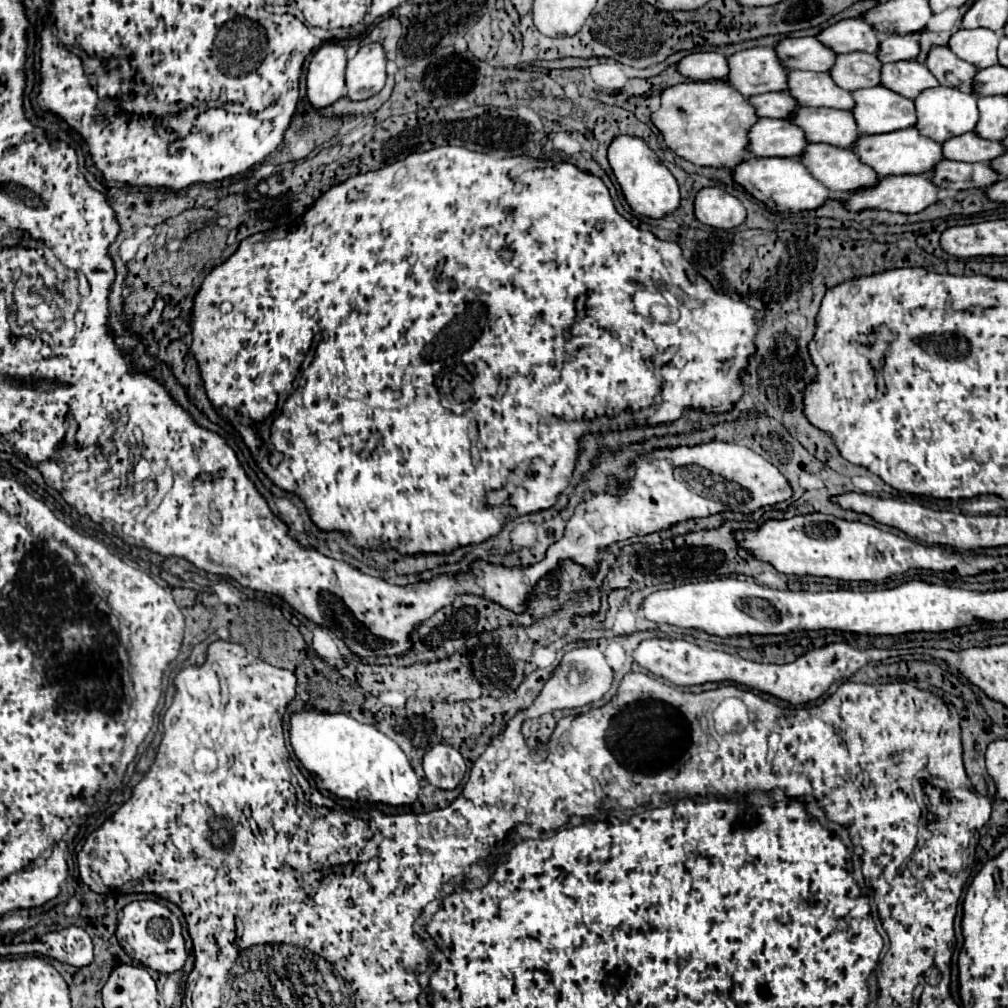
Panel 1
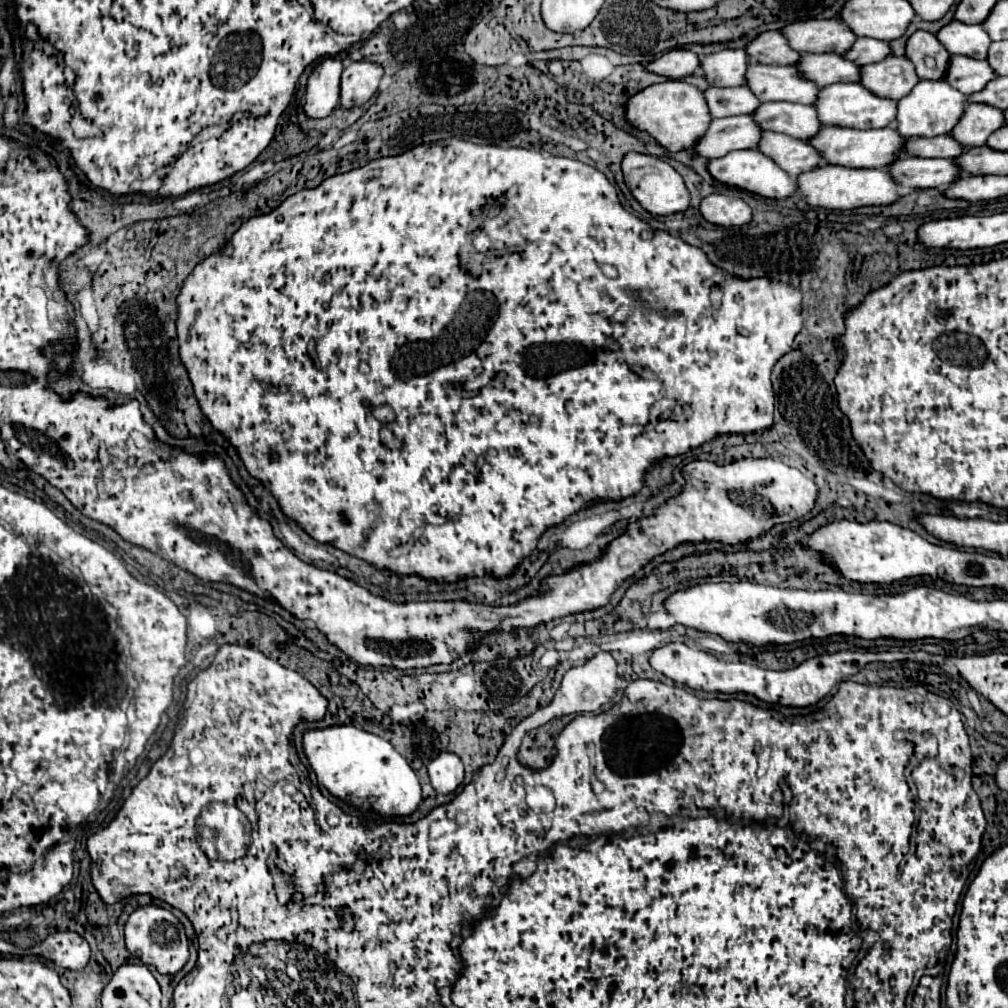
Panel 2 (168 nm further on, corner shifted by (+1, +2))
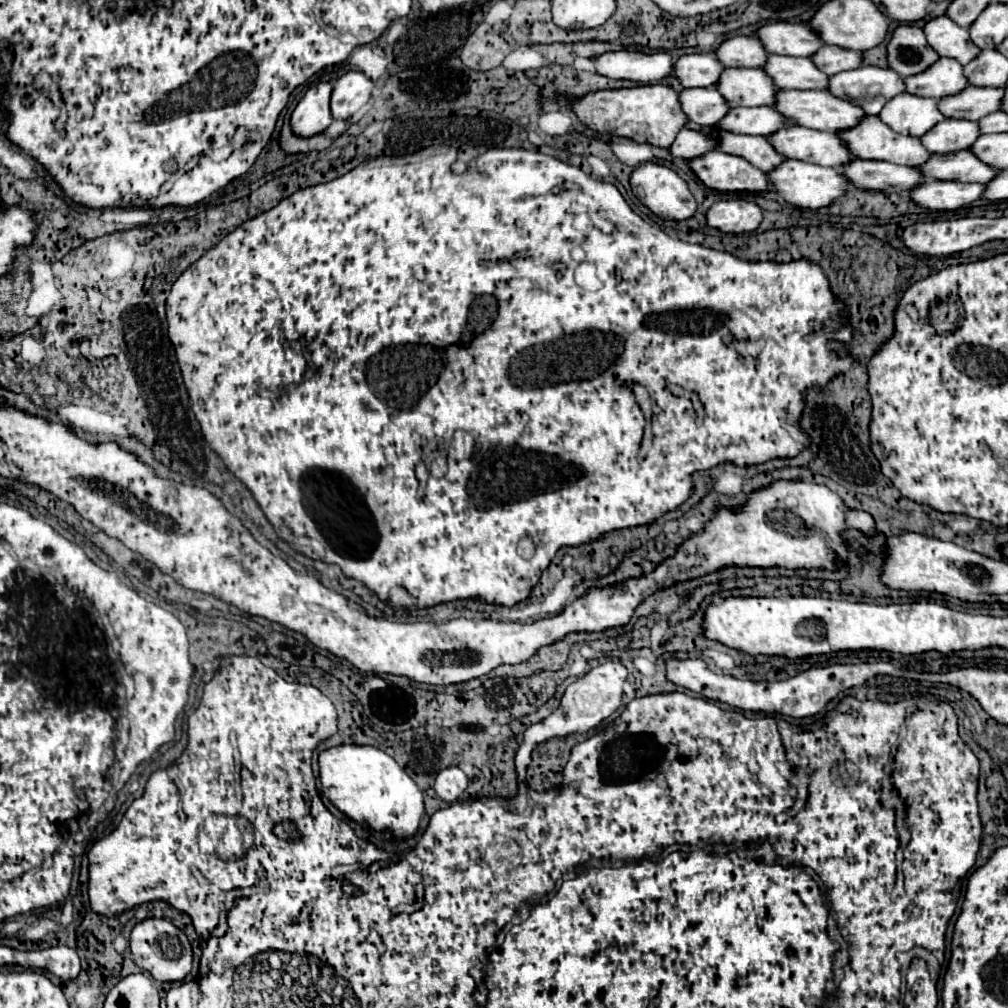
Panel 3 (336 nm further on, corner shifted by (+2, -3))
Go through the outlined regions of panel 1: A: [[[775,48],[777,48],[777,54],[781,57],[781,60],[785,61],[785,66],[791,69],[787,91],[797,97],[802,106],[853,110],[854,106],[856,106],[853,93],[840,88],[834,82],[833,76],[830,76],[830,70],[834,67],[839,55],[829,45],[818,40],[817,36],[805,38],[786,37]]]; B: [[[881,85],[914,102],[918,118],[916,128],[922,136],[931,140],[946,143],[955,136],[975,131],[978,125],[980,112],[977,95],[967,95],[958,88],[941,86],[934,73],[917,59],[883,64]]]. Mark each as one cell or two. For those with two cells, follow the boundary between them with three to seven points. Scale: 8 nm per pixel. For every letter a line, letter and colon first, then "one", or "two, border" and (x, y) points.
A: two, border (791, 69), (810, 70), (829, 73)
B: two, border (940, 86), (924, 90), (913, 101)

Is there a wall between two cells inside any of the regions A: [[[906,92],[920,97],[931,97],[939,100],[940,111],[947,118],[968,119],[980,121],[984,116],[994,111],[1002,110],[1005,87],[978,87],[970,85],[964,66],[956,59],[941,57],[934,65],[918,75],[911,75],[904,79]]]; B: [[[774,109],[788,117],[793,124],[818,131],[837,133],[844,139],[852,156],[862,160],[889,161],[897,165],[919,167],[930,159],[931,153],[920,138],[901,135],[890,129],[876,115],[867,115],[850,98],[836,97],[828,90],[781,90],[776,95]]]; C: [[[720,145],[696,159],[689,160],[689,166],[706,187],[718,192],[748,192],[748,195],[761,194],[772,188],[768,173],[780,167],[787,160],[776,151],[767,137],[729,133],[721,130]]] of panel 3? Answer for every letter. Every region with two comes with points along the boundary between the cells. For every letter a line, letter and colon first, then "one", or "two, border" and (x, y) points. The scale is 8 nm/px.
A: two, border (970, 85), (956, 94), (944, 96), (939, 100)
B: two, border (866, 113), (858, 124), (836, 132)
C: two, border (716, 148), (743, 156), (767, 173)

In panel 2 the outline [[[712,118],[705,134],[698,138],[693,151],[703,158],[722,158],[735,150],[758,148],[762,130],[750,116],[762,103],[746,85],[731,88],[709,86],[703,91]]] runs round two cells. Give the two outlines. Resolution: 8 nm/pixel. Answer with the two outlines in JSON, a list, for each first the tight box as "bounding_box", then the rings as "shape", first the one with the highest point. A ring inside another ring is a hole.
[{"bounding_box":[703,85,762,119],"shape":[[[746,85],[731,88],[709,86],[703,94],[712,119],[751,115],[762,103]]]},{"bounding_box":[693,114,761,158],"shape":[[[750,114],[712,119],[693,151],[703,158],[722,158],[735,150],[758,148],[761,133]]]}]

